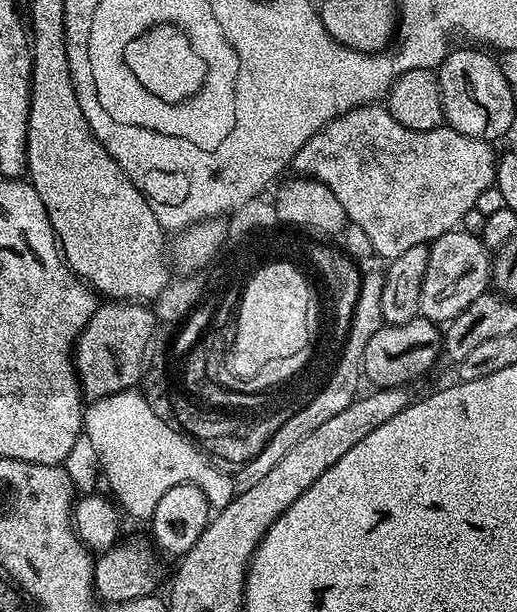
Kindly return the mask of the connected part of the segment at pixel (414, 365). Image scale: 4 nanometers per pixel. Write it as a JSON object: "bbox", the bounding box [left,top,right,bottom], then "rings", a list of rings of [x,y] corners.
{"bbox":[361,317,442,387],"rings":[[[417,317],[410,322],[404,322],[402,325],[394,326],[385,324],[383,327],[370,337],[369,342],[363,353],[361,370],[363,376],[373,382],[376,387],[401,387],[411,384],[412,380],[424,374],[436,361],[439,360],[442,351],[442,335],[439,328],[431,320]]]}

